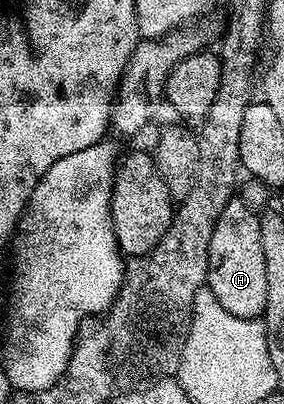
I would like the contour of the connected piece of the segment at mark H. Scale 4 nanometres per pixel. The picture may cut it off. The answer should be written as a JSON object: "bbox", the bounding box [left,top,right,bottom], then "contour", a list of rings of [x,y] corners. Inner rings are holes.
{"bbox":[207,196,267,319],"contour":[[[239,196],[231,199],[227,208],[223,208],[215,224],[215,232],[211,232],[207,288],[215,292],[215,300],[219,300],[219,304],[223,304],[223,308],[227,308],[231,316],[260,319],[265,313],[267,304],[266,263],[263,258],[260,217],[258,211],[247,208],[247,204]]]}

